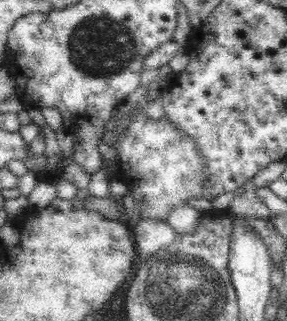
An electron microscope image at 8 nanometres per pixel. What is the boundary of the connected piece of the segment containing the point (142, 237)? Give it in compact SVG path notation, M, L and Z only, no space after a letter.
M140 219L132 237L137 250L137 264L144 264L154 252L174 244L177 233L164 221Z

